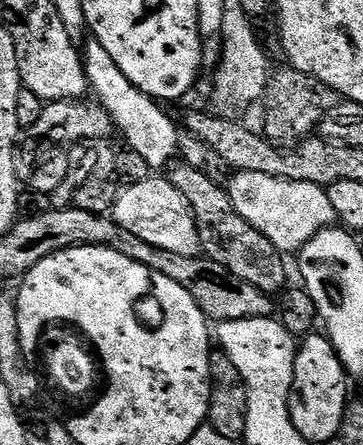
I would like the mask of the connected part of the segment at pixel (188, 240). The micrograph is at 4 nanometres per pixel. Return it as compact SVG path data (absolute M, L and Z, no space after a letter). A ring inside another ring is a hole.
M149 177L130 185L116 199L110 217L115 223L122 225L122 229L134 233L134 237L142 237L142 241L158 249L170 249L170 253L182 253L182 257L201 254L196 218L186 197L182 197L182 193L174 189L171 178Z

